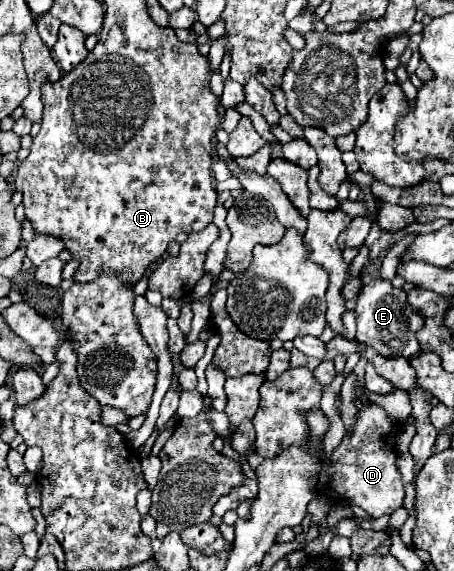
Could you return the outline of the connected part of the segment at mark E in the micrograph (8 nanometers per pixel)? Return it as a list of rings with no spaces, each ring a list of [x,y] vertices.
[[[374,279],[364,285],[362,293],[358,295],[358,305],[354,309],[358,333],[356,341],[374,347],[380,355],[394,357],[414,357],[420,351],[420,343],[416,341],[416,333],[424,327],[424,317],[408,305],[408,293],[402,287],[394,287],[386,279]]]

